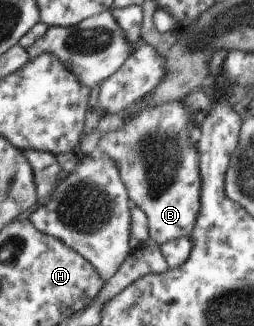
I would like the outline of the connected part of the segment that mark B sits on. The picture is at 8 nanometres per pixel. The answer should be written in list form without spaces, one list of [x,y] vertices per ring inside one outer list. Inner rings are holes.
[[[176,100],[140,109],[130,119],[124,121],[122,129],[116,129],[112,133],[103,132],[97,146],[97,152],[108,156],[117,165],[132,206],[142,209],[146,215],[150,242],[158,246],[179,237],[190,236],[200,211],[202,181],[200,181],[197,138],[194,130],[194,125],[198,128],[197,121],[200,118],[194,111],[190,111],[189,106],[186,107],[183,100]]]

